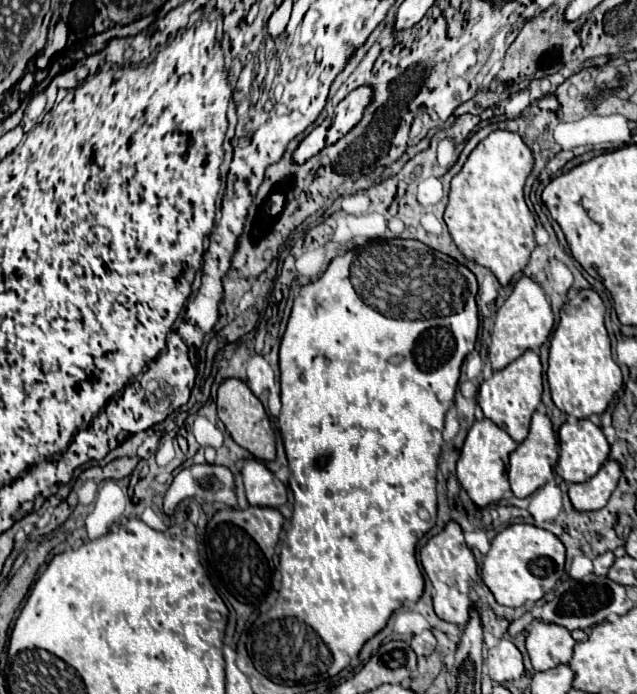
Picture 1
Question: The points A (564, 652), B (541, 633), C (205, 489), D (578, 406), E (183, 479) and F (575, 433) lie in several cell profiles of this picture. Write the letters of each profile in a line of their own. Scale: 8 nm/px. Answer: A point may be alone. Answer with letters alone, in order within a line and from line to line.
A B
C E
D
F

